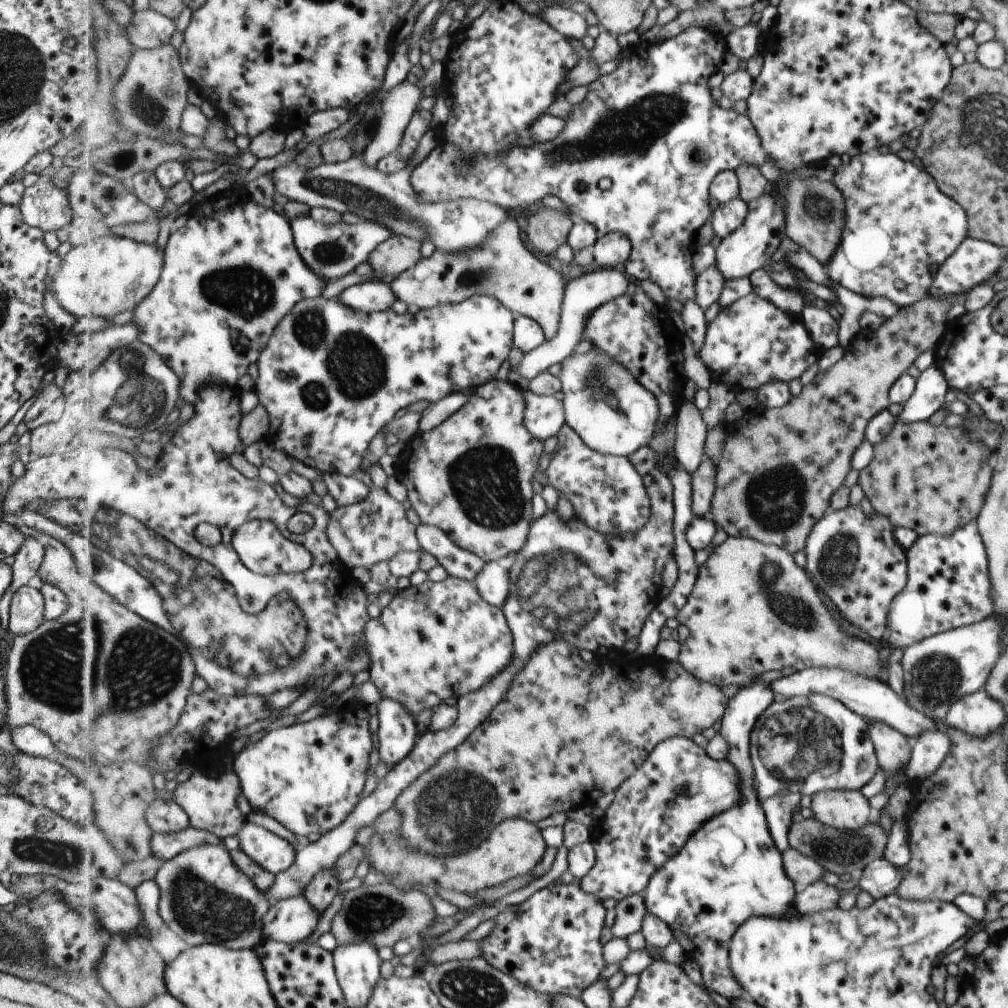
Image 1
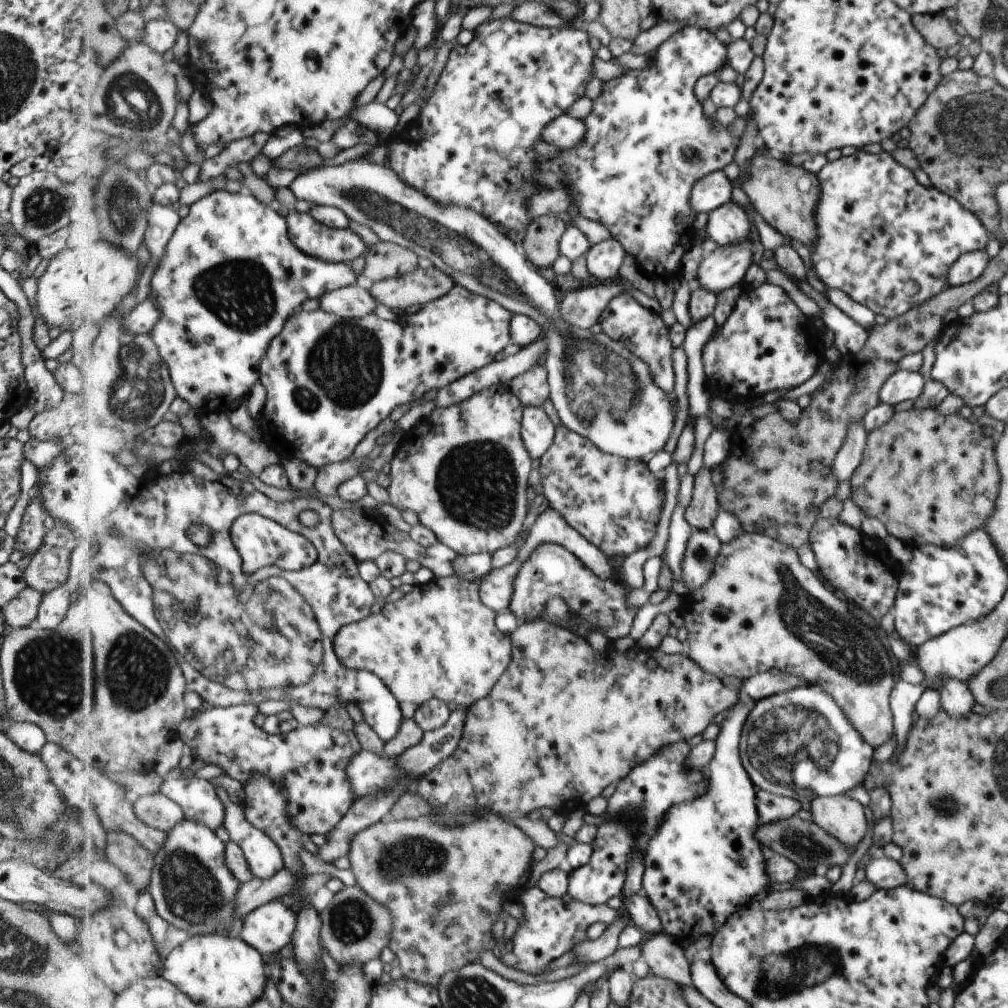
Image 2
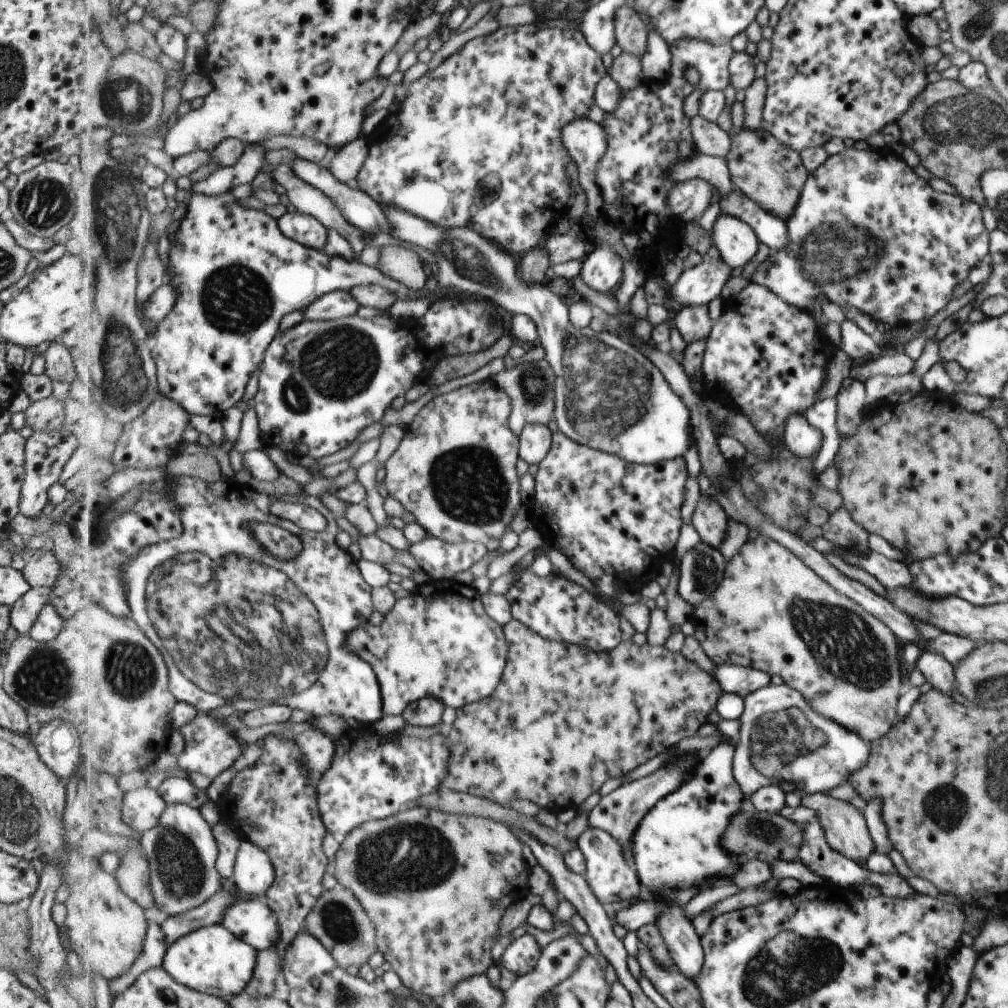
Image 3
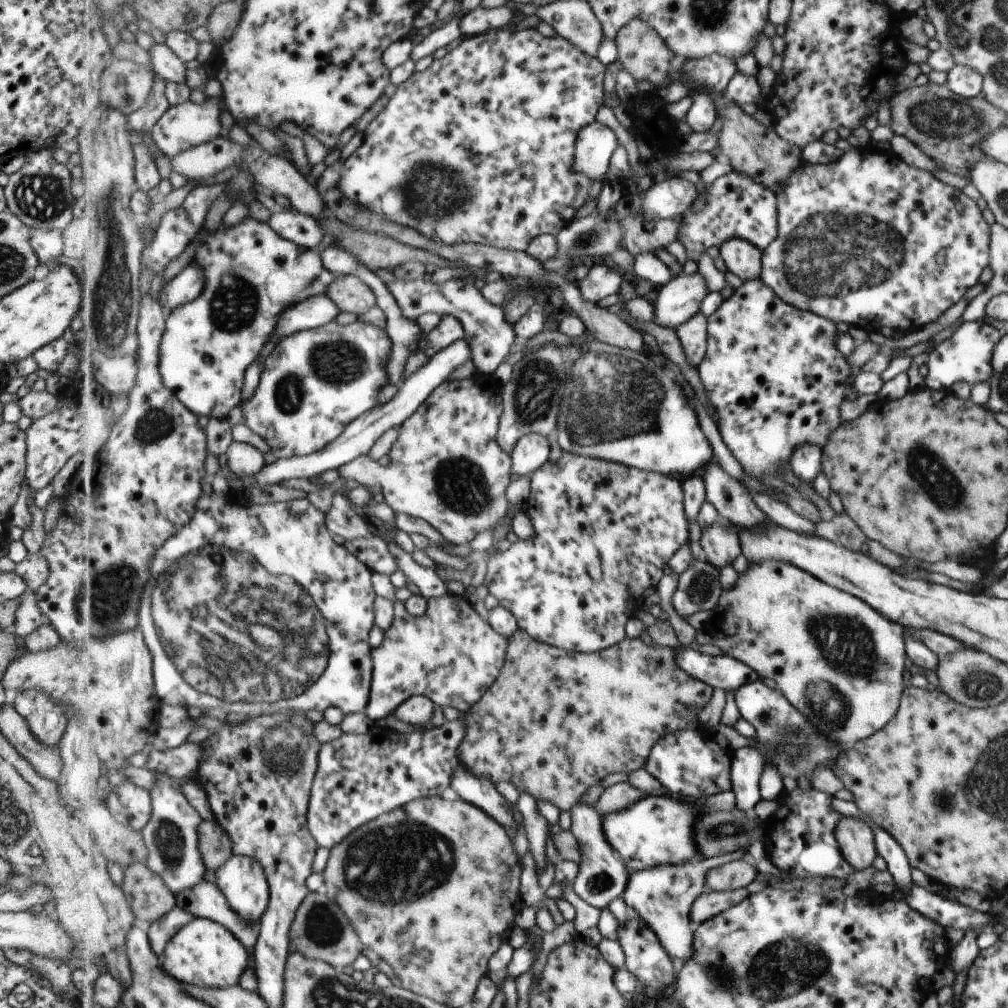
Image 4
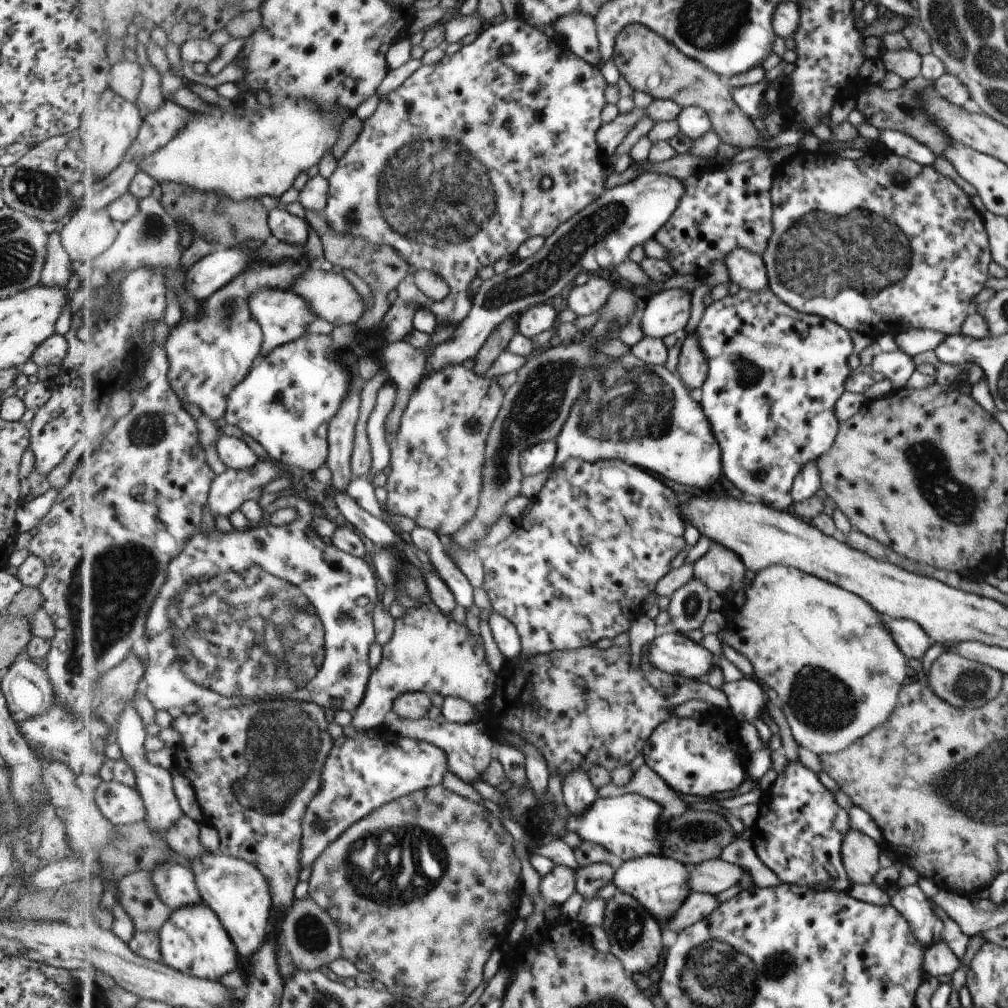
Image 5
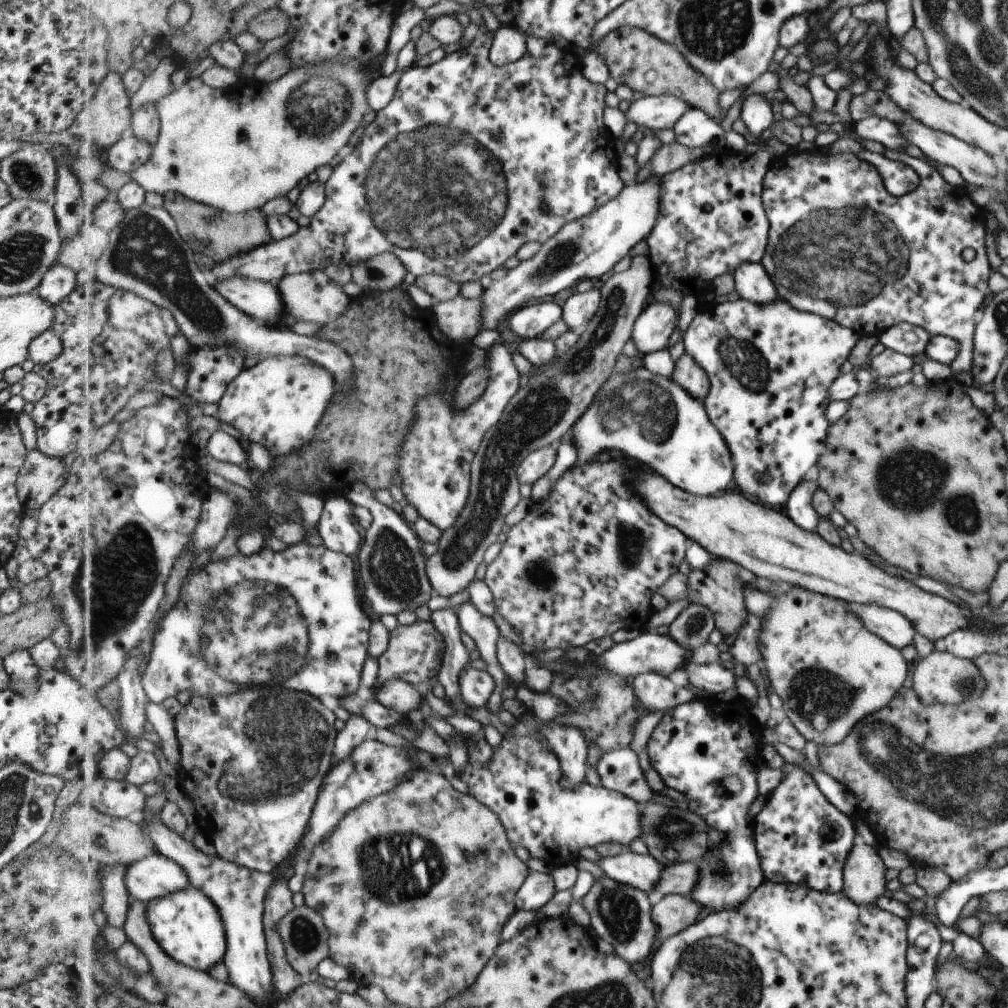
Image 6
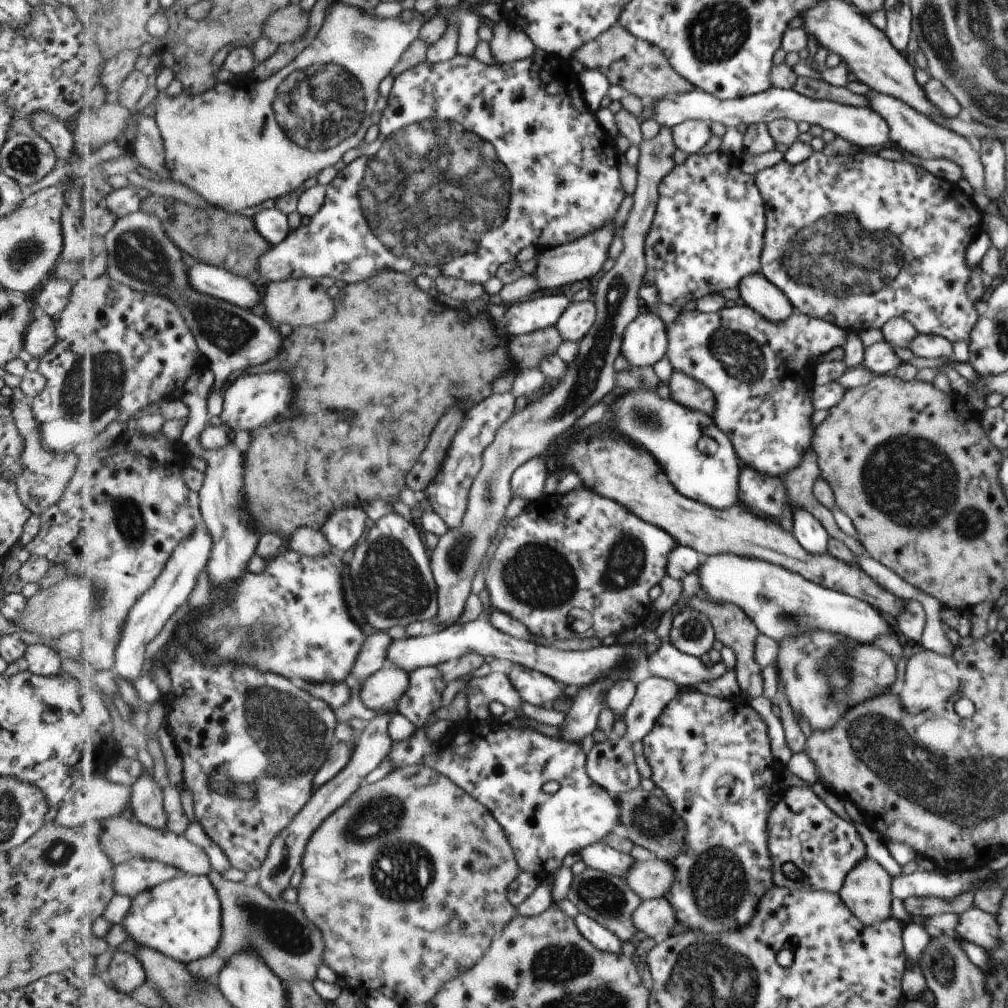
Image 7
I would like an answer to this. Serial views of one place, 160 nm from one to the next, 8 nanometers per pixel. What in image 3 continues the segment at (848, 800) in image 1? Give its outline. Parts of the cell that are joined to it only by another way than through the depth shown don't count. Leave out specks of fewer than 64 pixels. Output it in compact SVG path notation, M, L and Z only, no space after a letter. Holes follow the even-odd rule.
M819 792L812 795L801 797L801 806L811 808L815 812L815 820L825 832L826 841L839 854L851 860L859 860L859 858L867 858L869 852L873 850L872 838L869 838L870 832L867 832L868 826L865 826L865 816L861 816L861 812L857 808L853 808L849 801L842 801L827 795L826 792Z

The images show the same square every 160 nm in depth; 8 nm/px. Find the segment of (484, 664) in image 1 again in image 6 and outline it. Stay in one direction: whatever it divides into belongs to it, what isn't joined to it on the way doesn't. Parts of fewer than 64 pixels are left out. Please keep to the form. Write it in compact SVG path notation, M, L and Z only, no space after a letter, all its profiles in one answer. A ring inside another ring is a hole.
M416 620L412 625L398 625L390 632L387 652L378 658L380 671L377 682L371 688L373 696L375 689L381 689L386 683L397 679L407 680L416 687L425 687L429 678L435 678L440 673L446 649L446 638L432 620ZM467 665L460 674L460 686L465 702L471 708L487 706L493 690L495 679L489 671L481 671ZM351 714L336 737L334 764L351 757L352 752L372 736L373 730L372 724L363 715Z

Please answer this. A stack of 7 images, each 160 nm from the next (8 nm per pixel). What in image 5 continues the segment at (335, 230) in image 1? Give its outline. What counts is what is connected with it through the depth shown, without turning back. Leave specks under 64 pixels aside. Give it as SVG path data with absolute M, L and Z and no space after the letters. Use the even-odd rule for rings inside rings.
M281 207L270 210L270 227L273 237L287 244L303 247L309 238L310 223Z

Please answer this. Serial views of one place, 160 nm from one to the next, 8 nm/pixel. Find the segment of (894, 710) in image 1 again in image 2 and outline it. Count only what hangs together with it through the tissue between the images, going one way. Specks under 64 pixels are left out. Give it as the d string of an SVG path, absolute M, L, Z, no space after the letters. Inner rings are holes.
M767 671L743 680L743 690L753 701L784 693L807 684L803 677L789 673L769 674Z

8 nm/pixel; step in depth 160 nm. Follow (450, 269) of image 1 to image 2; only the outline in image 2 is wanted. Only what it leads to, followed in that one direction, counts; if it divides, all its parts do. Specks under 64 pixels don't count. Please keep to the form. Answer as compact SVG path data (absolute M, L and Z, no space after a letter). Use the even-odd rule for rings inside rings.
M434 264L428 269L419 267L404 276L368 283L378 303L397 311L437 301L445 297L455 285L455 279Z

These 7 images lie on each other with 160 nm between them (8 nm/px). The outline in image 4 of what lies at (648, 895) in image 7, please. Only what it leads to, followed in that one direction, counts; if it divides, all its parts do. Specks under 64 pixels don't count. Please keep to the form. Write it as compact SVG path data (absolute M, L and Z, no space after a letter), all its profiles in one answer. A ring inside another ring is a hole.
M737 859L708 872L709 891L734 891L745 888L756 877L754 864L748 859Z

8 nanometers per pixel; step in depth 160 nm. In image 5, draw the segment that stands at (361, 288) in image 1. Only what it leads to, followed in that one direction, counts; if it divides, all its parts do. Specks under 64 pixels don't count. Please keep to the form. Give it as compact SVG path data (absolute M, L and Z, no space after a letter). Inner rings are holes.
M279 289L262 291L252 297L250 307L258 318L264 332L264 341L259 360L269 356L269 353L276 348L301 338L307 332L309 324L318 319L307 299L293 291L280 291Z

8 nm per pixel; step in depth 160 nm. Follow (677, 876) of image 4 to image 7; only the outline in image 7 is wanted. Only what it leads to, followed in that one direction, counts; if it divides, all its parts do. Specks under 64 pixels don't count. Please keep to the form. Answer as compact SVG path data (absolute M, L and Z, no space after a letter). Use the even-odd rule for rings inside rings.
M605 839L587 846L579 854L587 868L591 867L618 877L626 877L636 864L631 854L614 849L606 843Z

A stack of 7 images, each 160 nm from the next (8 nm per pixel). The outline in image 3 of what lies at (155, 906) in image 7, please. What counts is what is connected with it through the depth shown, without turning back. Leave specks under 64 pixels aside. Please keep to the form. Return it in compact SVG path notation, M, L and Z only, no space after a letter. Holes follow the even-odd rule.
M221 924L193 931L175 941L166 952L163 967L179 984L188 986L200 993L229 1000L229 998L237 997L246 990L247 985L254 978L257 966L258 950L254 946L248 945L238 935L234 935L224 924Z

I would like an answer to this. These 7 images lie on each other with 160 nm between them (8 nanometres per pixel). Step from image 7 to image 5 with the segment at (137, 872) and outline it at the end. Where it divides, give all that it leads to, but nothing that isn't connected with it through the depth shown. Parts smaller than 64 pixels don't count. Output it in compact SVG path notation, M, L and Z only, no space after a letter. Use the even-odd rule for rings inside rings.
M167 861L153 872L160 897L174 911L204 902L193 869Z

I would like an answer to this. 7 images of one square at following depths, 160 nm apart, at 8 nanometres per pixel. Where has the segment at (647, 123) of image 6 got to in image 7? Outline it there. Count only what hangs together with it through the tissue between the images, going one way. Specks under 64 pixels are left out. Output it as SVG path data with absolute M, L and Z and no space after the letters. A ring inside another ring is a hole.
M771 85L761 93L747 95L740 99L721 100L703 89L695 89L688 93L672 94L659 99L654 106L655 119L662 127L672 129L689 119L707 121L709 124L722 122L728 128L735 128L741 124L768 123L773 119L789 119L793 122L801 120L825 130L831 130L835 136L840 136L851 145L861 148L877 148L885 145L890 138L889 127L886 122L869 107L852 107L833 101L812 99L793 89L780 89Z

